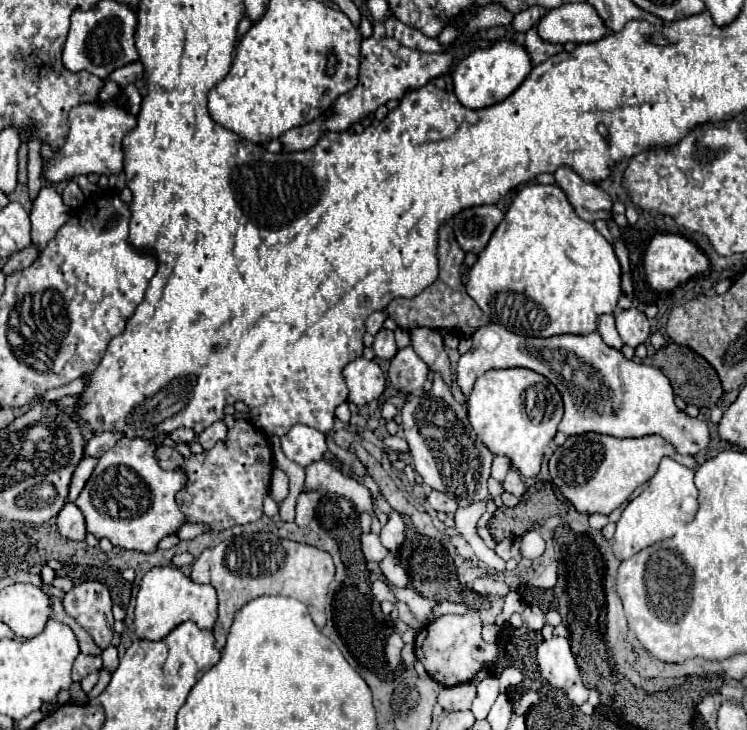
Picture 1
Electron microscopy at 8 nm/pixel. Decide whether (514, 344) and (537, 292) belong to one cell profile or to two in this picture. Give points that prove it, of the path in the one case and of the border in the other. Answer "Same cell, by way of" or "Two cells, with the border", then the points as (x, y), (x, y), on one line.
Two cells, with the border (490, 322), (496, 323), (496, 325), (500, 325), (500, 327), (504, 327), (504, 329), (524, 337), (548, 338), (567, 334), (589, 335), (597, 331)

